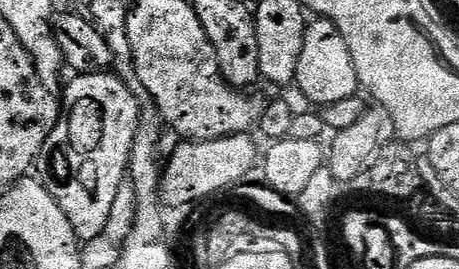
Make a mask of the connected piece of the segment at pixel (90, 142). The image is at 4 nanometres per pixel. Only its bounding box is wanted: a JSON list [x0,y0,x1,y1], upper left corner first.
[37,71,140,241]

